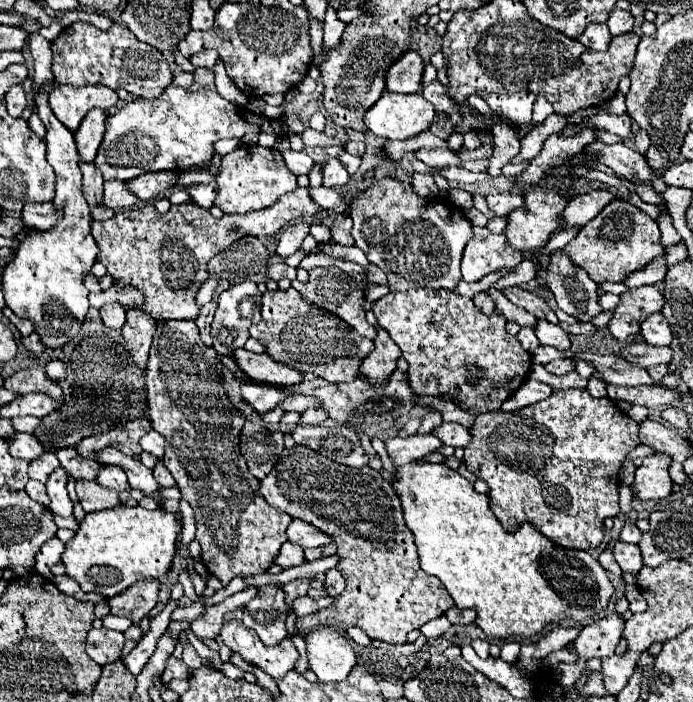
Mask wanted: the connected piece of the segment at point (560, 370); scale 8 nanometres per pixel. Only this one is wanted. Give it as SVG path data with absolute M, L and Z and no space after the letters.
M552 360L552 362L544 364L544 368L546 368L550 374L564 376L564 374L568 374L568 372L574 370L574 362L572 362L572 360Z

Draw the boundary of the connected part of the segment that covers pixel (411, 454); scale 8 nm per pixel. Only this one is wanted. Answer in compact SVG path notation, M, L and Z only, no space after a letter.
M432 432L428 434L414 434L408 438L390 438L386 440L386 450L392 458L392 462L396 466L414 462L418 458L428 456L434 450L442 448L442 440L438 440L438 436L434 436Z

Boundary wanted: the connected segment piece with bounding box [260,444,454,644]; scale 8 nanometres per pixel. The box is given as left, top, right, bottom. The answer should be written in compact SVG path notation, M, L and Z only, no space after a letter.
M296 444L292 450L284 450L274 470L270 470L270 474L262 480L260 492L266 502L270 502L270 506L290 514L292 518L316 526L318 530L328 534L338 546L336 554L340 560L336 570L344 576L346 588L330 608L296 620L298 632L310 632L318 626L334 626L346 632L348 628L358 626L372 640L384 640L388 644L406 644L406 636L410 630L420 628L428 620L442 616L448 608L454 606L454 600L450 598L450 594L446 594L446 588L438 582L438 578L428 576L420 568L414 536L404 524L400 500L392 484L378 470L370 466L364 466L362 470L350 470L348 466L338 466L332 460L316 454L314 450Z

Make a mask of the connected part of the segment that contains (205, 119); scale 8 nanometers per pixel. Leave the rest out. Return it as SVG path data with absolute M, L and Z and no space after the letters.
M206 68L194 70L194 84L180 88L170 84L160 98L130 100L124 108L116 110L106 120L104 140L96 154L96 168L104 180L130 180L138 174L176 170L186 172L204 168L206 160L214 156L214 142L220 138L242 138L244 134L302 134L304 124L296 114L284 114L280 120L262 120L244 106L224 100L214 84L214 72Z

